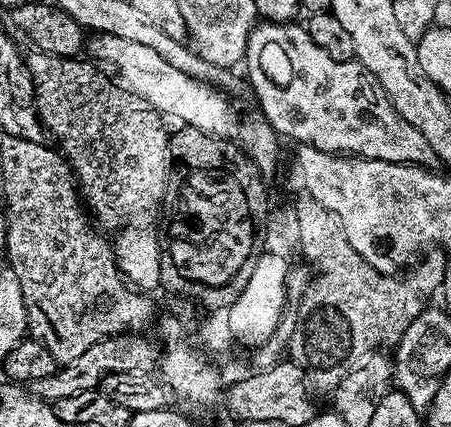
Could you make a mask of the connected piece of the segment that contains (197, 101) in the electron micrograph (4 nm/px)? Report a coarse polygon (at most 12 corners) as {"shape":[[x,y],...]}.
{"shape":[[96,33],[93,60],[161,115],[232,137],[237,120],[204,80],[141,42]]}

